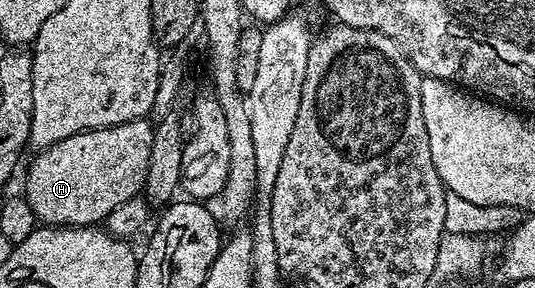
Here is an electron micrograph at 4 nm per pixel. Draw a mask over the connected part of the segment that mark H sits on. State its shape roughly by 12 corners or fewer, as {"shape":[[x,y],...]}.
{"shape":[[150,118],[42,148],[40,224],[94,227],[147,186]]}

